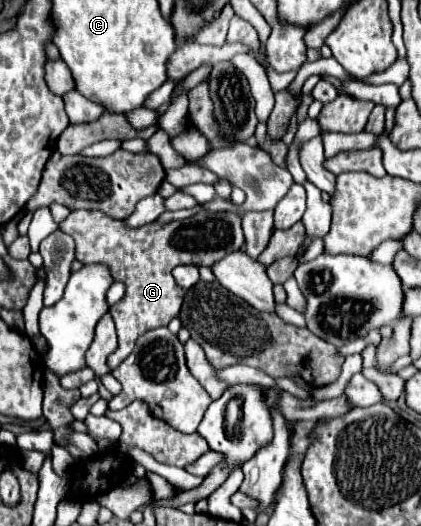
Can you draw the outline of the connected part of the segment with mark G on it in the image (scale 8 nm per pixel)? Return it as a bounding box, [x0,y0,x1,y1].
[60,211,244,369]

